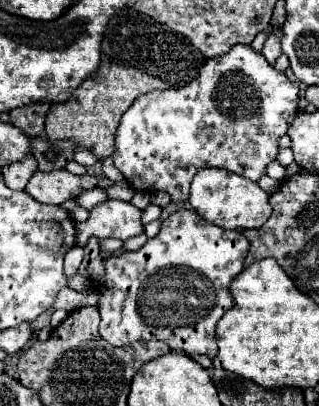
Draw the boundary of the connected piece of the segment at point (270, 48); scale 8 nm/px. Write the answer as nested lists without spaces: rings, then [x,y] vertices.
[[[273,28],[271,30],[271,34],[265,40],[263,54],[265,54],[265,58],[267,58],[269,64],[273,64],[275,58],[281,54],[281,28]]]

